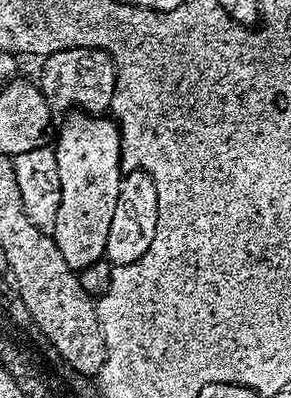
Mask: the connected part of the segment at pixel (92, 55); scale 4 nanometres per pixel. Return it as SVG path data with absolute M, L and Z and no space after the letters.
M67 48L43 59L38 87L53 111L78 109L89 115L103 115L115 103L115 57L101 48Z

